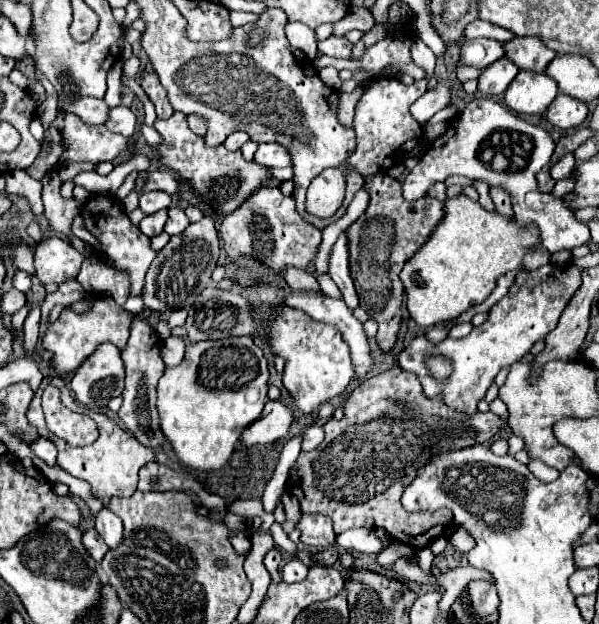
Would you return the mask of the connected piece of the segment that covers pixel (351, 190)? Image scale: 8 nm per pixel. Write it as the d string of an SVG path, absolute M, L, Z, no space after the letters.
M346 171L346 199L344 199L342 209L340 209L334 217L342 217L342 215L346 213L352 197L354 197L354 193L356 193L362 185L364 185L364 177L362 177L358 171Z

